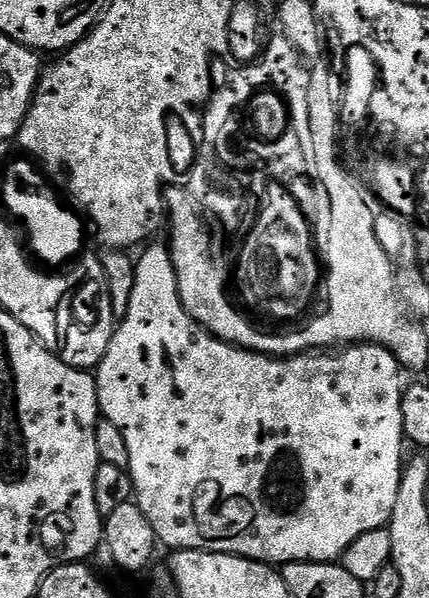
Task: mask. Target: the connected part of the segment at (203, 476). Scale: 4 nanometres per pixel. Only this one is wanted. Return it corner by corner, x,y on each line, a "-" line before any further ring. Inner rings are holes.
148,243
135,260
133,298
129,298
129,310
118,321
109,350
105,350
105,358
94,378
102,419
113,422
125,437
125,446
129,446
127,471
131,474
133,500
145,518
149,518
156,541
160,545
168,544
171,550
192,548
198,552
224,552
272,566
326,564
338,561
361,534
387,528
393,514
393,502
397,502
400,471
405,464
405,437
400,412
405,380
399,377
401,365
398,358
379,344
353,344
330,354
300,354
286,358
265,356
262,352
227,344
201,327
185,310
177,288
171,249
166,243
155,243

